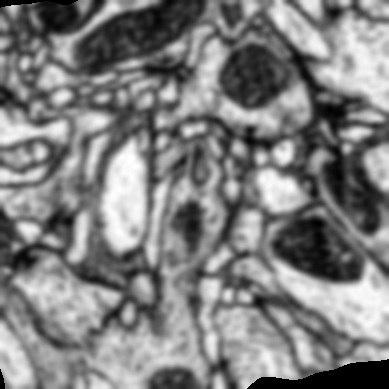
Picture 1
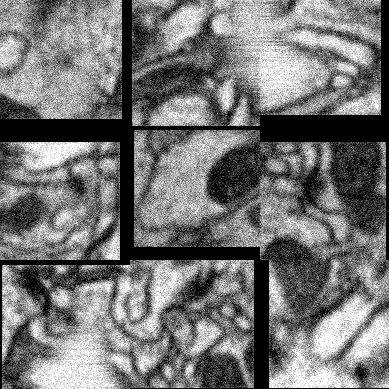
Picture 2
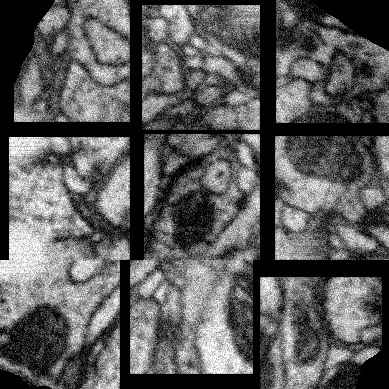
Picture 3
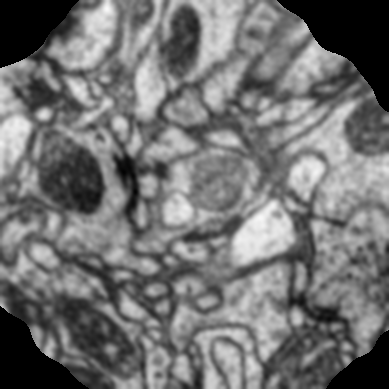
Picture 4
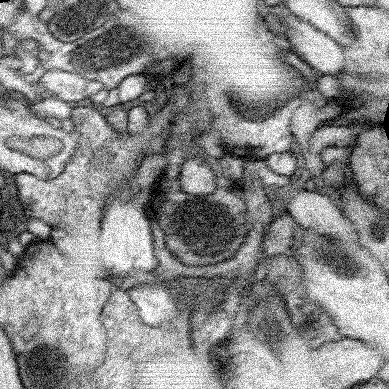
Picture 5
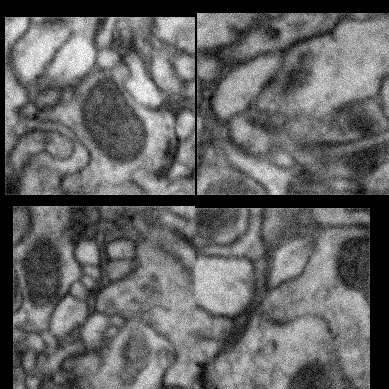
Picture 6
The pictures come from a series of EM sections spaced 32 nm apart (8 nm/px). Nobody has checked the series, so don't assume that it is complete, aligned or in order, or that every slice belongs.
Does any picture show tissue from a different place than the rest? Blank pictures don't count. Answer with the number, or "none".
none

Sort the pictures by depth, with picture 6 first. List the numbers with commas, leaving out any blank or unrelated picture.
6, 5, 4, 3, 2, 1

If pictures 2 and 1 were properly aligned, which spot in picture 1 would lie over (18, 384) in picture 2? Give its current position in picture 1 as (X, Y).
(131, 270)

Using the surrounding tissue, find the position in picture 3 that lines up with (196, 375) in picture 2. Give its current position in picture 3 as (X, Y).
(207, 42)

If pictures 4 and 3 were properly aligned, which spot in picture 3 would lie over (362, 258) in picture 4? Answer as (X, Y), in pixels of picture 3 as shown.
(23, 219)

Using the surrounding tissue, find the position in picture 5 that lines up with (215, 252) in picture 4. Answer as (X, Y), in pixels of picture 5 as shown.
(138, 186)

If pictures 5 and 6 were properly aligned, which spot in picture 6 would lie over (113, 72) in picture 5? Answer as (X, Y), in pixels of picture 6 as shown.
(67, 269)

